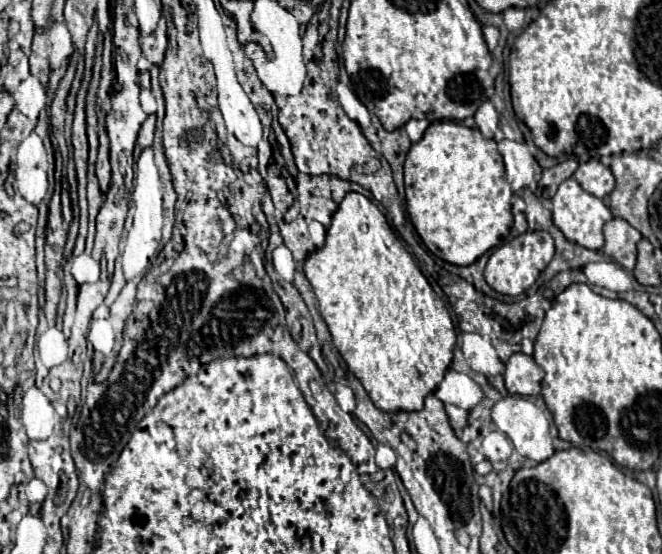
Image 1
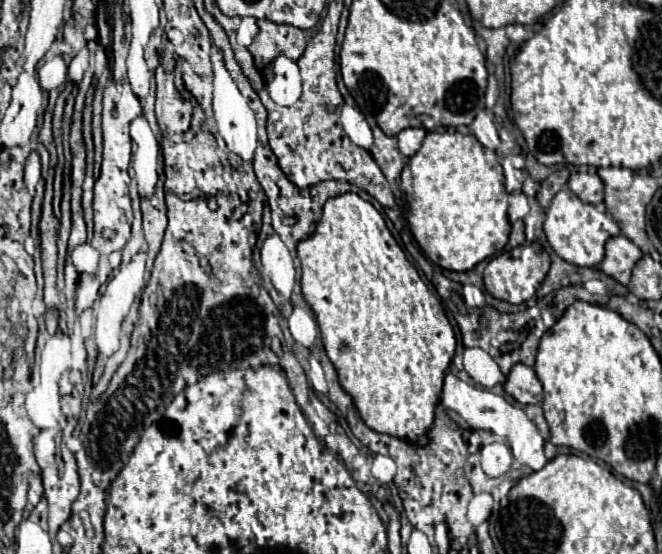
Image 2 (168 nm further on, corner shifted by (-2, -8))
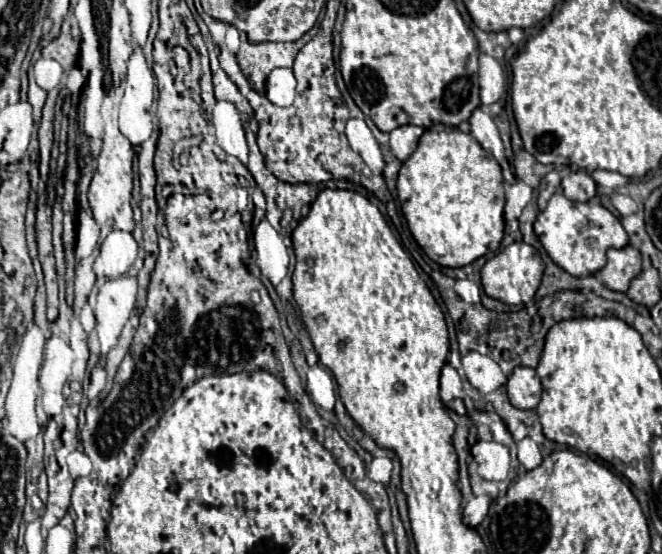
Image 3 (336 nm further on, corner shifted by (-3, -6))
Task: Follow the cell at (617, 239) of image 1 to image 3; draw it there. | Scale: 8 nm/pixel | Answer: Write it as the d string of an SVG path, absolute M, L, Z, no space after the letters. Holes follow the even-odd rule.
M632 245L620 247L620 249L608 249L608 263L604 269L596 273L602 283L614 291L626 293L630 287L630 281L642 271L642 255Z

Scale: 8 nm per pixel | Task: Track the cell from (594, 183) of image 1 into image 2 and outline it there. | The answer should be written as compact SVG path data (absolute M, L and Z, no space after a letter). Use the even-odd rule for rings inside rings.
M581 171L569 177L567 187L585 203L601 203L603 201L603 181L599 179L597 173Z

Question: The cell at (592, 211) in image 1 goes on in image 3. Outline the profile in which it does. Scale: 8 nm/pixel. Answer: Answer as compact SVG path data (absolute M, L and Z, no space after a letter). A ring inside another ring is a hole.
M556 191L548 207L538 215L534 231L548 251L548 255L570 275L596 275L606 265L606 251L610 247L628 245L628 235L616 215L602 205L570 201L562 191Z

